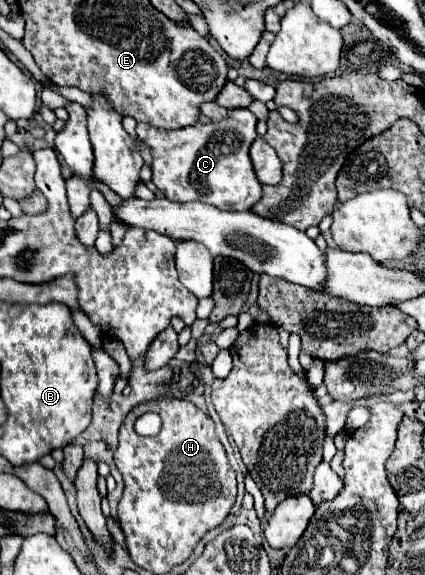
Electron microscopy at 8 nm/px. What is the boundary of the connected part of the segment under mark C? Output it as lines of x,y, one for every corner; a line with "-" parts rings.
238,108
232,110
230,116
222,122
194,124
190,128
180,128
180,130
160,130
148,124
138,124
136,132
152,150
154,156
152,182
168,200
176,200
176,202
200,200
222,210
250,210
262,198
262,184
258,182
248,156
248,148
256,138
256,122
258,122
256,116
248,108
246,110

